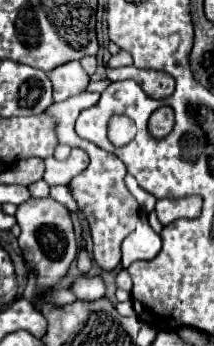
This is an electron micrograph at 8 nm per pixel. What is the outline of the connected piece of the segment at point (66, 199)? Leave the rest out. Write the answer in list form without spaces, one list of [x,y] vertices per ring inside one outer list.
[[[51,186],[51,196],[53,196],[57,202],[65,204],[71,212],[77,210],[77,202],[73,202],[73,196],[69,194],[67,186]]]

